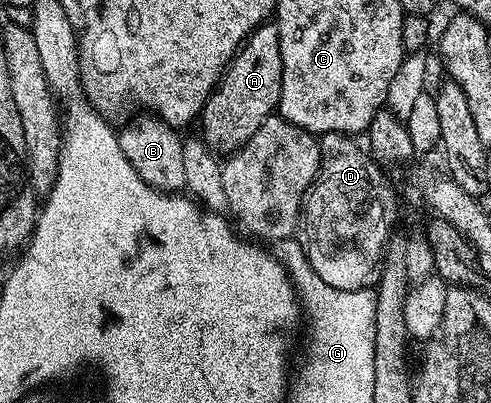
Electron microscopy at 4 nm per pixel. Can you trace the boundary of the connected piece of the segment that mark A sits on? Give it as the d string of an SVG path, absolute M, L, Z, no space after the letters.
M265 24L249 34L248 41L237 50L206 100L198 119L199 125L204 125L204 143L217 155L235 154L268 118L277 113L281 96L282 52L278 44L278 28L274 24Z

